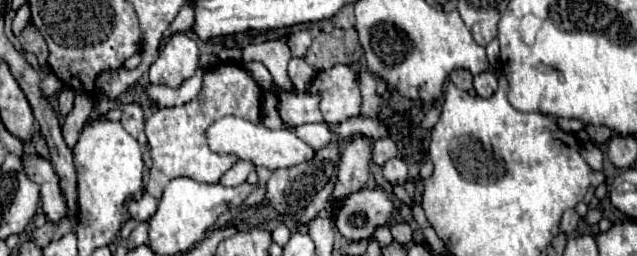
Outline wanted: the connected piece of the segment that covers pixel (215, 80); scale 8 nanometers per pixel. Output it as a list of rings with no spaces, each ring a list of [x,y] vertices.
[[[219,63],[207,69],[203,77],[201,93],[193,101],[181,107],[157,109],[145,121],[145,135],[147,135],[149,153],[151,153],[151,169],[149,169],[149,181],[145,191],[151,197],[147,197],[143,203],[143,195],[141,195],[141,199],[133,199],[129,203],[127,211],[131,219],[141,217],[149,221],[149,217],[157,209],[155,199],[161,197],[167,183],[175,177],[191,177],[199,183],[219,183],[221,175],[227,173],[237,159],[233,155],[213,153],[203,137],[203,129],[207,129],[213,123],[213,119],[219,119],[225,115],[237,115],[253,123],[259,123],[261,119],[261,87],[247,75],[247,71],[241,65],[233,65],[233,63]]]

